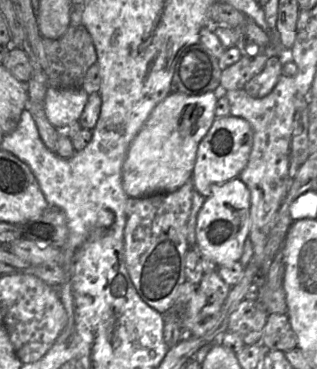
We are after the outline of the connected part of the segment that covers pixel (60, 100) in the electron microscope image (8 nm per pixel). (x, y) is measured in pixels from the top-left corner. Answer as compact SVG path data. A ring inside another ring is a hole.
M49 87L44 100L49 122L59 129L78 121L88 97L88 93L82 87L68 89Z

